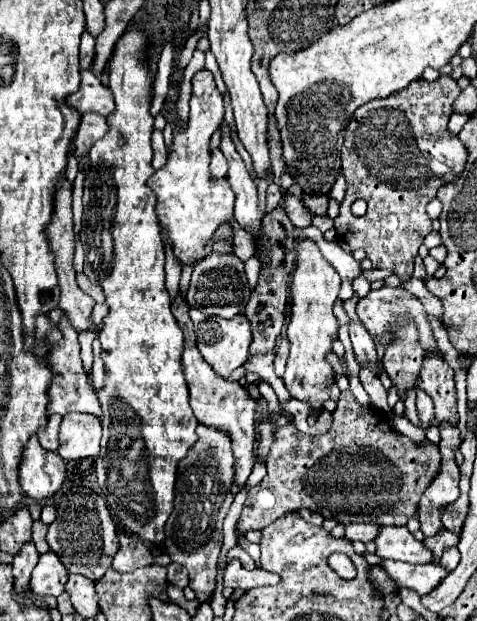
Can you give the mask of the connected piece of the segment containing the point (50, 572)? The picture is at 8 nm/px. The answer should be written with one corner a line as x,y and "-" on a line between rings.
50,550
40,554
40,560
32,572
30,590
40,596
60,596
64,592
64,584
68,580
68,572
64,564
60,564
58,556

